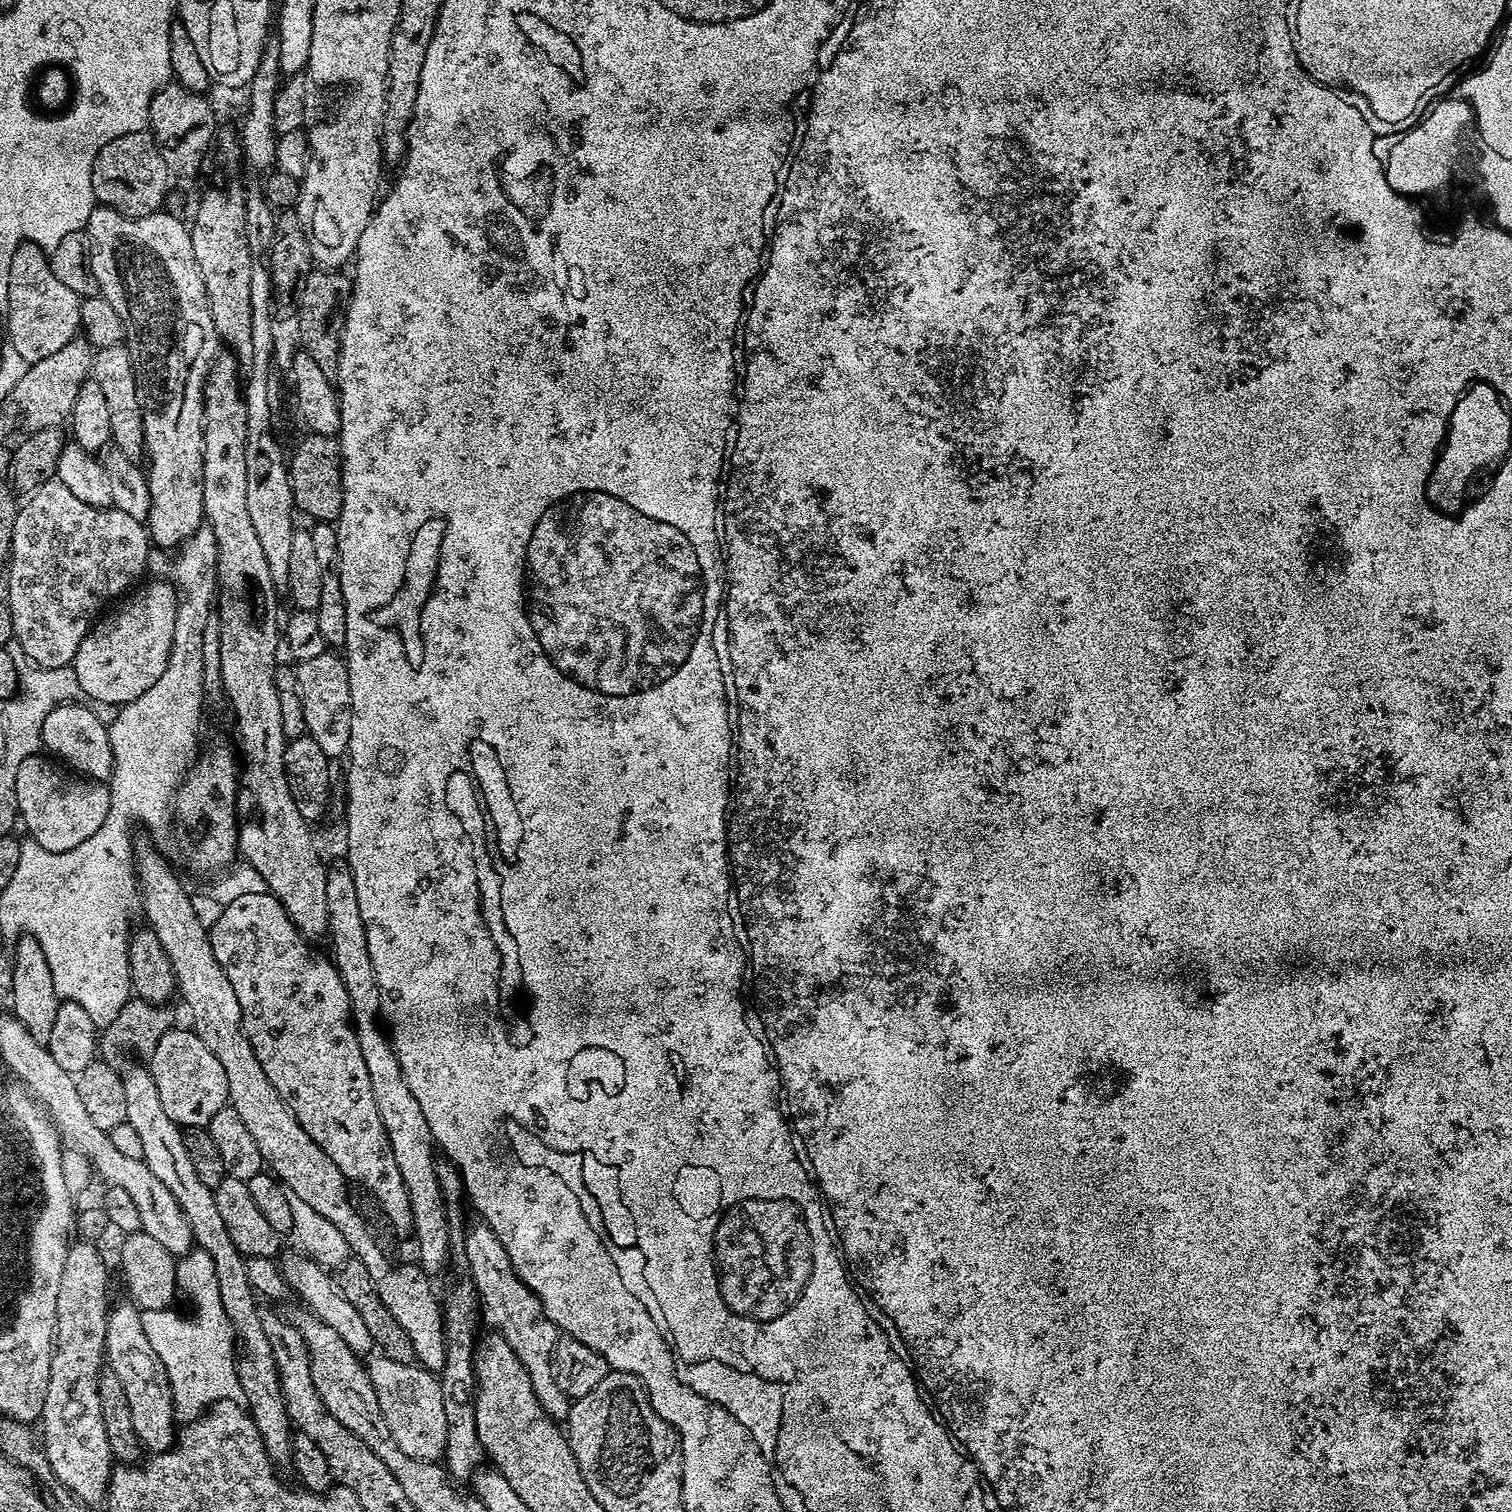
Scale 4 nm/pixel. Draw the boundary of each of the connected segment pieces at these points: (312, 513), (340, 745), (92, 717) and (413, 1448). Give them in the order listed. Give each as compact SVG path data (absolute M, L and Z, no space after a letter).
M309 433L305 437L289 459L291 488L294 490L296 509L299 513L304 512L306 515L314 518L313 521L332 524L339 521L344 502L343 454L340 442L336 436L330 435Z
M325 650L318 658L299 661L295 669L307 735L312 736L314 742L318 742L322 754L326 754L329 758L343 757L348 750L352 725L350 674L345 657L335 651Z
M80 702L57 703L46 714L40 739L43 747L49 748L47 751L73 773L90 780L108 782L115 770L114 751L111 749L108 737L109 725L97 716L91 707L83 708L82 705Z
M383 1354L367 1361L368 1377L378 1394L382 1414L398 1450L415 1460L439 1461L448 1444L448 1422L441 1381L419 1363L403 1364L387 1360Z

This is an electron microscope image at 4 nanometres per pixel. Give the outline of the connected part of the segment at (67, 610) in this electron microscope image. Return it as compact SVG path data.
M55 478L39 485L16 513L12 524L12 550L8 571L6 603L12 611L15 643L33 660L36 668L66 668L73 663L82 640L94 621L115 596L120 596L148 564L150 533L141 521L114 507L95 508L82 502Z

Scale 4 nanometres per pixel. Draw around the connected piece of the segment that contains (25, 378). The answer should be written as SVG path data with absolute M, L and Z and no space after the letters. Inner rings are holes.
M87 339L68 340L52 351L50 358L42 358L24 369L22 378L14 386L10 400L16 403L15 411L24 415L25 429L37 432L43 428L59 428L71 417L78 390L92 376L94 348Z

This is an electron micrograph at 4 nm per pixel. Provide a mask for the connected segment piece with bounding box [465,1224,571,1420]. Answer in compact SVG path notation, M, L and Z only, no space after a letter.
M485 1224L474 1225L467 1231L465 1246L467 1254L467 1269L470 1270L471 1281L481 1303L486 1304L498 1326L497 1331L518 1355L518 1360L525 1366L530 1376L531 1386L539 1404L546 1410L549 1417L564 1420L571 1408L571 1399L565 1395L556 1381L555 1355L560 1331L549 1319L541 1300L531 1287L521 1279L517 1270L513 1268L506 1248L493 1234L492 1228Z

